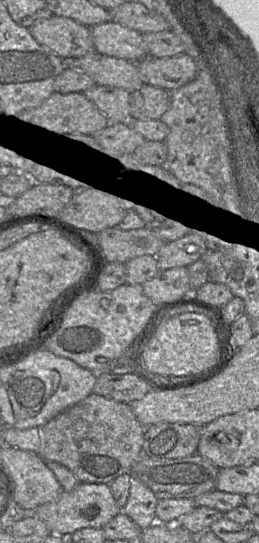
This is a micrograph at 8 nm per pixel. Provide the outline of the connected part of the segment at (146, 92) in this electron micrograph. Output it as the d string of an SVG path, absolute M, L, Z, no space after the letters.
M144 84L130 92L130 121L160 120L170 105L170 91Z

